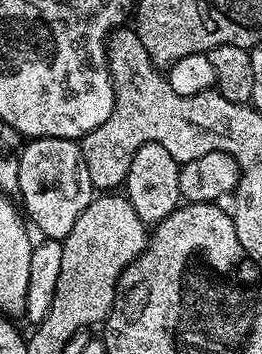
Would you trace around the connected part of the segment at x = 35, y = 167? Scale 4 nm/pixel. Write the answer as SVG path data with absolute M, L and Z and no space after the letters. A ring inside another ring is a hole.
M40 136L28 139L22 145L17 159L19 161L17 196L18 199L23 199L21 208L26 219L32 225L35 223L43 231L42 235L46 239L63 241L69 230L73 230L73 222L81 218L81 210L85 210L85 206L89 206L93 198L89 166L85 166L82 147L73 140Z

